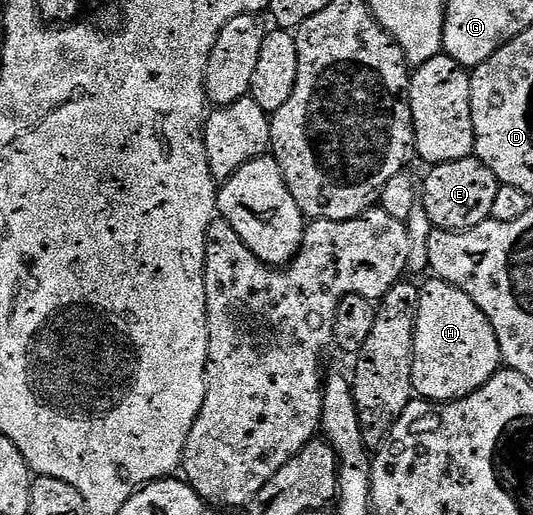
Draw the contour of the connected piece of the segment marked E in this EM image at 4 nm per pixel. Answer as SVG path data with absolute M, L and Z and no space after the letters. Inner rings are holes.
M469 158L433 164L427 171L428 177L422 180L422 203L426 206L426 214L430 214L433 229L465 232L491 217L501 183L480 160Z

